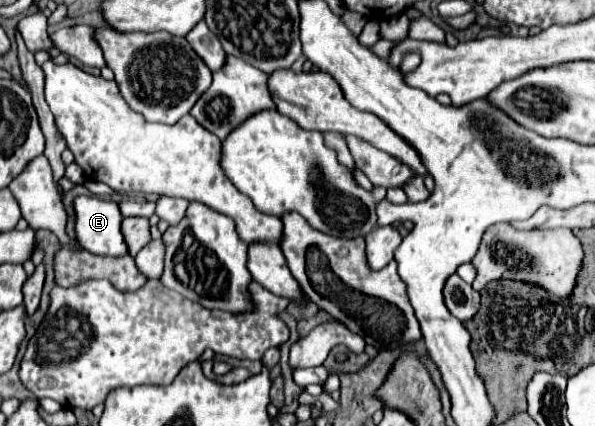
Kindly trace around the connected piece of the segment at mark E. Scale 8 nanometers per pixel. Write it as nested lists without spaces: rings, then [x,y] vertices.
[[[82,195],[74,201],[74,209],[76,235],[86,251],[104,257],[128,255],[128,247],[120,231],[122,213],[118,203]]]

